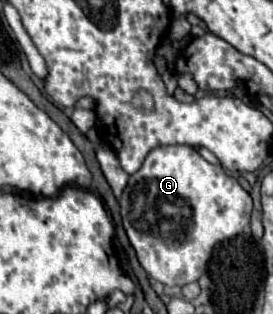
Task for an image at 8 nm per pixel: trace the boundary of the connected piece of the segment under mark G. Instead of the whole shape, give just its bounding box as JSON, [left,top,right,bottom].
[120,146,252,286]

